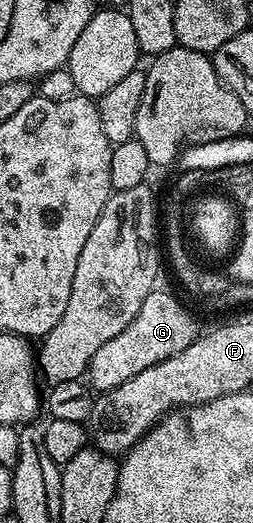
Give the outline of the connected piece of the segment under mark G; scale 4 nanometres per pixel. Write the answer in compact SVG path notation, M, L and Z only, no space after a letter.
M154 291L143 299L143 307L139 307L139 315L115 335L99 351L95 351L95 359L91 359L87 370L87 381L98 394L119 387L119 383L127 383L127 379L135 379L139 371L147 371L147 367L155 367L155 363L163 363L163 359L171 359L171 355L179 355L199 335L197 321L169 293Z

